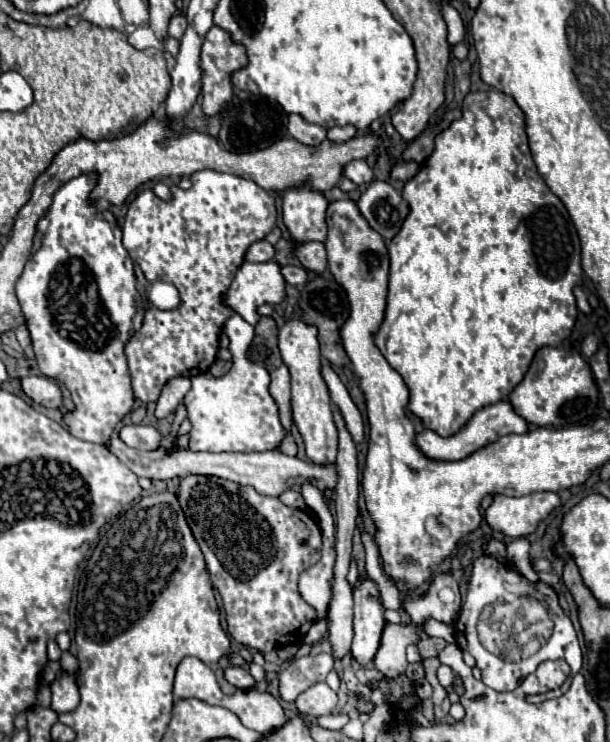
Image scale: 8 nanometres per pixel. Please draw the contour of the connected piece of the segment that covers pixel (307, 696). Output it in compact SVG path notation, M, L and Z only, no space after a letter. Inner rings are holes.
M321 681L303 691L297 697L295 705L301 715L311 715L311 717L329 715L337 705L337 693L325 681Z

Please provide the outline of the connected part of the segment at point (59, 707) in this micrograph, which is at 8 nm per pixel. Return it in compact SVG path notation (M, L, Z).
M61 673L59 679L55 679L51 683L51 709L57 713L65 713L65 711L73 711L79 703L79 689L75 683L75 677L69 673Z

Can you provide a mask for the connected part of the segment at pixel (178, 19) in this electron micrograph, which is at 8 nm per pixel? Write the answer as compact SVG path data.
M183 15L171 17L171 21L169 21L169 37L181 39L183 33L185 33L185 27L187 27L187 19Z

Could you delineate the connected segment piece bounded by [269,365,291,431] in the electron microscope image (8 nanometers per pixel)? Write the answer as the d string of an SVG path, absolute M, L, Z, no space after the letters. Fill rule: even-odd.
M281 365L279 369L275 369L271 373L271 395L275 397L275 401L279 401L279 409L281 409L281 419L283 419L283 427L287 431L291 431L291 407L289 407L289 399L291 399L291 383L289 383L289 371L285 365Z

